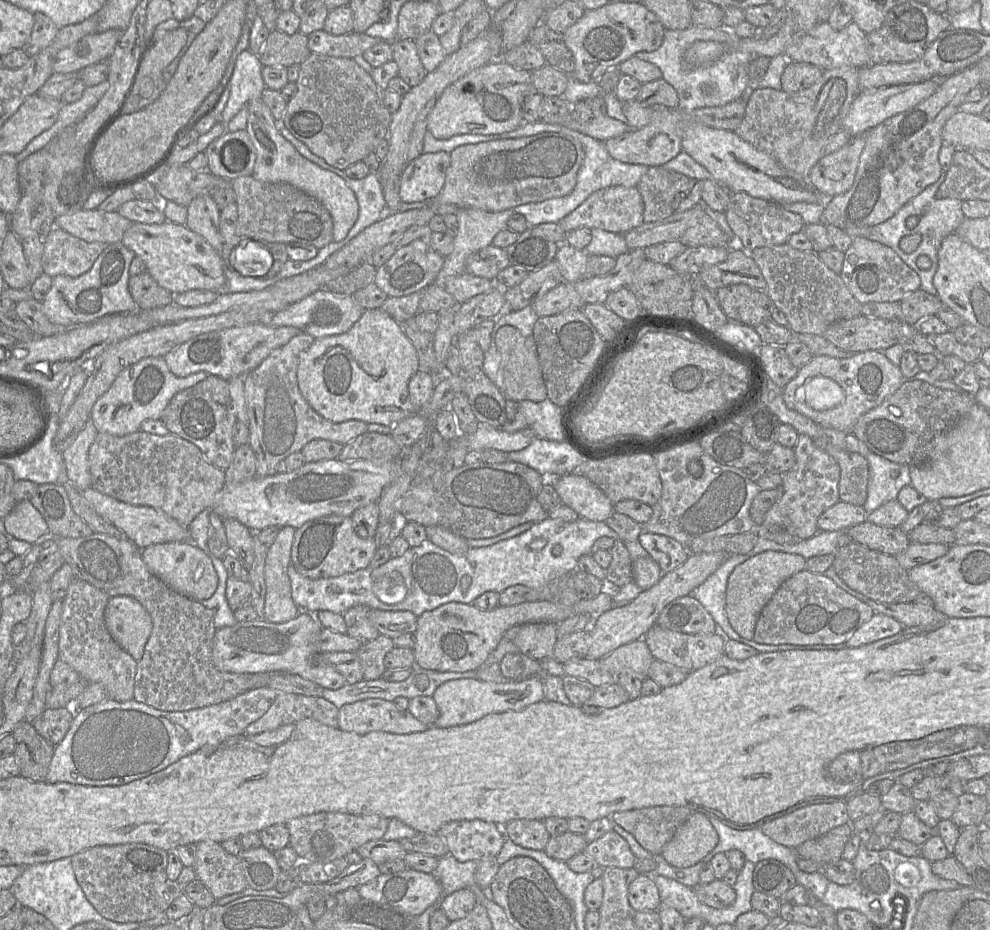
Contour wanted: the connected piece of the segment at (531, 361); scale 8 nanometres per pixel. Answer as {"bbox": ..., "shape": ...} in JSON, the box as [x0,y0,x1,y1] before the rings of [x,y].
{"bbox":[495,326,547,402],"shape":[[[512,326],[501,327],[496,334],[496,347],[500,354],[498,378],[495,385],[506,399],[520,402],[530,400],[541,402],[547,398],[547,390],[539,365],[533,335],[524,337]]]}

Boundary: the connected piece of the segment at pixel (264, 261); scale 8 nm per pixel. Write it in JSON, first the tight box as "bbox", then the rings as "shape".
{"bbox":[230,240,272,277],"shape":[[[256,240],[241,241],[230,255],[230,266],[245,277],[265,277],[272,265],[270,251]]]}

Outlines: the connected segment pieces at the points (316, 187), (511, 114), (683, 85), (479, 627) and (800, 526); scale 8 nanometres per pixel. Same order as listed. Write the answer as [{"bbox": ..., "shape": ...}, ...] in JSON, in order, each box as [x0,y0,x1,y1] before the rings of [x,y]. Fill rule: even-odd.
[{"bbox":[246,98,359,241],"shape":[[[262,98],[248,103],[246,130],[256,152],[252,177],[261,182],[286,183],[318,200],[330,213],[333,220],[333,241],[346,238],[359,215],[359,205],[354,192],[336,173],[325,170],[303,157],[276,128],[276,120]]]},{"bbox":[427,60,534,139],"shape":[[[502,60],[483,65],[449,85],[437,100],[427,118],[427,130],[437,139],[448,139],[460,134],[500,134],[523,124],[521,106],[524,98],[534,91],[532,72],[516,68]]]},{"bbox":[635,24,752,111],"shape":[[[691,24],[688,28],[685,29],[665,30],[663,36],[663,42],[657,50],[652,52],[637,52],[635,56],[656,65],[661,70],[662,78],[666,82],[668,82],[671,86],[673,86],[678,93],[679,97],[678,109],[681,109],[683,111],[691,111],[694,109],[704,108],[704,107],[723,106],[732,101],[740,99],[743,92],[751,84],[748,76],[748,65],[752,57],[742,52],[730,49],[724,56],[722,56],[718,60],[708,65],[700,66],[692,70],[685,70],[683,68],[682,56],[685,50],[689,48],[696,41],[715,41],[725,45],[726,47],[732,48],[736,47],[739,39],[746,39],[746,38],[736,37],[733,31],[730,29],[704,28],[702,26]]]},{"bbox":[413,589,613,672],"shape":[[[604,589],[592,600],[579,600],[573,606],[547,601],[524,602],[519,605],[501,607],[490,611],[477,609],[473,604],[450,602],[424,612],[417,619],[413,648],[415,667],[437,672],[476,671],[503,639],[504,633],[513,626],[528,623],[550,622],[556,625],[578,615],[596,616],[613,608],[612,590]]]},{"bbox":[760,434,840,540],"shape":[[[799,434],[794,451],[795,465],[782,474],[783,495],[766,512],[760,531],[784,530],[795,540],[805,540],[819,531],[817,520],[820,515],[840,500],[840,467],[829,454],[817,448],[808,435]]]}]

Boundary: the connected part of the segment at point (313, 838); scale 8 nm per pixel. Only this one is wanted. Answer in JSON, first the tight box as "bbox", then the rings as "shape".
{"bbox":[285,812,388,862],"shape":[[[319,812],[294,818],[285,825],[289,831],[289,845],[295,850],[300,861],[331,862],[369,841],[382,839],[388,824],[388,818],[376,814]]]}

